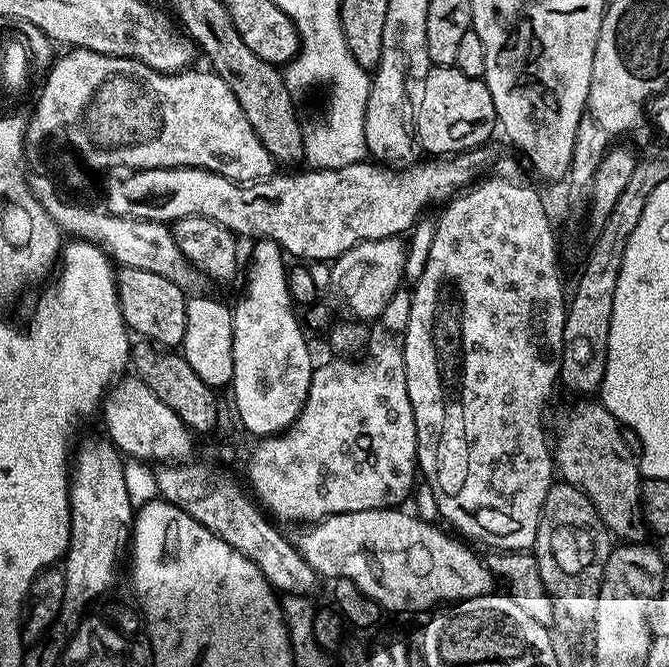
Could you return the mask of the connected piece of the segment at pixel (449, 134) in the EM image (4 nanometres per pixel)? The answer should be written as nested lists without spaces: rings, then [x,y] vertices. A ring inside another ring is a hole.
[[[433,66],[428,69],[424,79],[424,93],[420,96],[416,110],[416,131],[418,144],[428,152],[444,152],[440,154],[459,154],[481,147],[483,140],[492,136],[492,127],[497,127],[494,102],[490,98],[490,90],[483,79],[468,77],[458,66]]]

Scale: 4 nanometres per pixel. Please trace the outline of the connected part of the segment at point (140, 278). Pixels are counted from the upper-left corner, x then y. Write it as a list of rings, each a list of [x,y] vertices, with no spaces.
[[[120,268],[116,273],[116,289],[120,299],[120,309],[124,322],[137,337],[157,346],[172,350],[183,345],[186,334],[186,293],[170,278],[162,278],[162,274],[150,274],[150,270],[134,270]]]

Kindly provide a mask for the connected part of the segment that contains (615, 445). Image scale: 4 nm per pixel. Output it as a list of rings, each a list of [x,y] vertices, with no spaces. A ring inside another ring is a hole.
[[[584,398],[568,412],[554,436],[554,468],[559,479],[575,488],[584,489],[586,498],[602,518],[609,533],[624,542],[636,542],[645,535],[640,507],[642,473],[634,452],[624,441],[622,425],[613,418],[610,410],[592,398]]]

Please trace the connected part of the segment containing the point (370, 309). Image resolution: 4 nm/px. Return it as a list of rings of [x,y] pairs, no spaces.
[[[399,239],[367,240],[355,244],[336,260],[331,261],[330,288],[348,307],[347,315],[361,322],[379,321],[382,310],[402,286],[404,275],[405,245]]]

